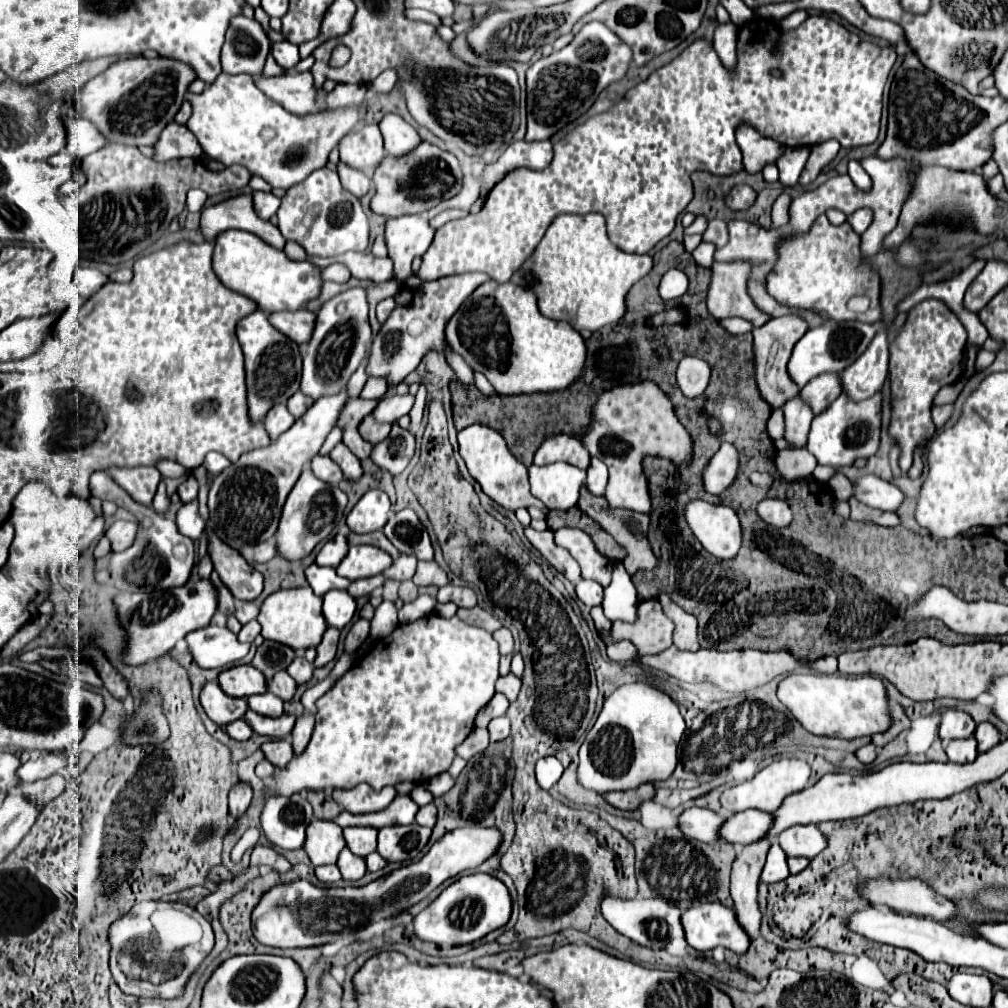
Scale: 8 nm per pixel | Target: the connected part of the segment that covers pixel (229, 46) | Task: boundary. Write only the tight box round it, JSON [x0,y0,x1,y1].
[221,18,269,76]

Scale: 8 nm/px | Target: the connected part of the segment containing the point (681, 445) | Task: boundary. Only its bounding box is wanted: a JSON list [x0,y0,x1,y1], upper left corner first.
[583,382,691,512]

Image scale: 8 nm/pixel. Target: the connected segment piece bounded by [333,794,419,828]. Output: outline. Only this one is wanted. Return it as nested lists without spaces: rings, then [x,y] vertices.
[[[397,794],[395,800],[381,812],[369,812],[369,814],[349,814],[341,812],[333,822],[341,828],[347,826],[371,826],[371,828],[381,828],[381,826],[393,826],[393,824],[411,824],[415,822],[419,806],[407,796],[407,794]]]

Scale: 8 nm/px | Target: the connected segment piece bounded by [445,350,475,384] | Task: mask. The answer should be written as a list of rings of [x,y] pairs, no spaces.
[[[449,350],[445,356],[447,356],[447,362],[449,362],[449,366],[453,368],[455,378],[457,378],[459,382],[463,382],[463,384],[475,384],[475,380],[473,380],[473,370],[465,364],[465,360],[463,360],[459,354],[455,354],[453,350]]]

